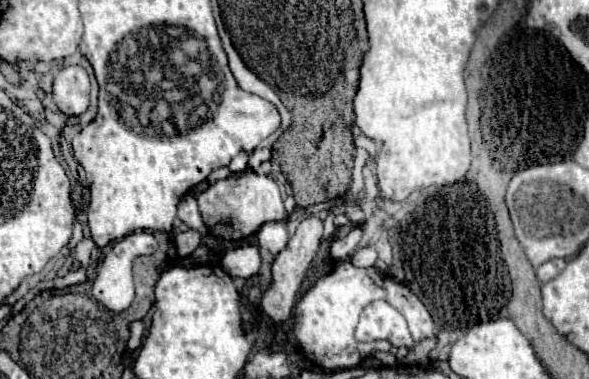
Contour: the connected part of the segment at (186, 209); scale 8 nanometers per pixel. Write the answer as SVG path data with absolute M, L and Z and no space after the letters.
M186 194L183 196L178 205L178 218L190 226L192 230L198 230L202 236L206 236L206 226L202 222L202 217L198 210L197 200L191 195Z

